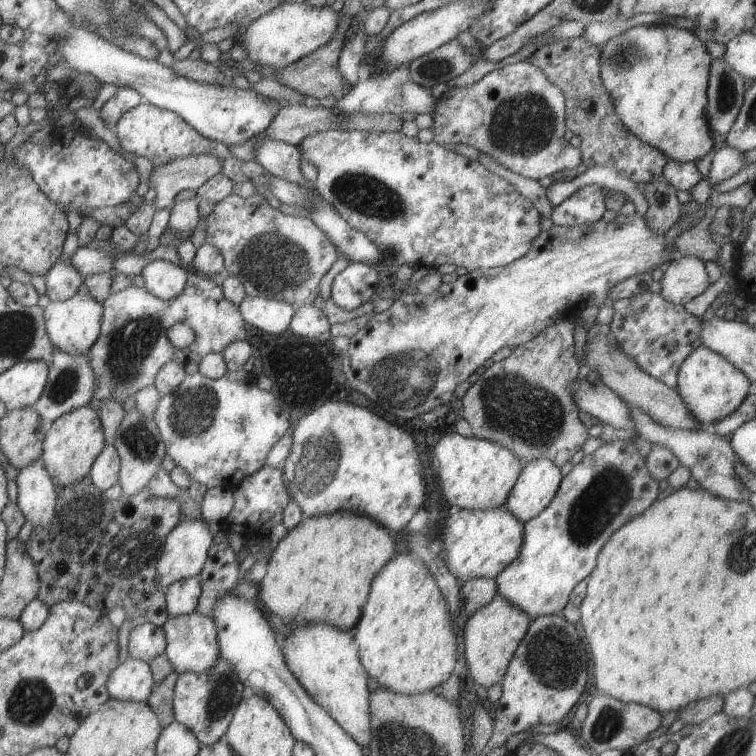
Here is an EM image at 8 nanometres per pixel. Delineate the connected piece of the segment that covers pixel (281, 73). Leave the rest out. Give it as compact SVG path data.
M342 11L340 14L340 20L338 28L336 28L336 34L330 42L326 42L324 46L320 46L307 54L304 58L282 68L282 70L276 70L276 79L282 80L282 84L286 84L290 88L297 90L299 93L314 96L314 98L326 98L327 96L333 97L335 100L340 100L344 98L348 91L352 88L340 74L340 68L338 66L341 48L343 46L344 36L350 28L350 23L353 20L351 16L346 16Z

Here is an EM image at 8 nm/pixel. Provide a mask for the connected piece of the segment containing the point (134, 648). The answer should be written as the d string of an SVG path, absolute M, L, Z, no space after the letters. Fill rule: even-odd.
M146 623L132 628L129 638L129 657L150 662L166 650L166 634L162 627Z

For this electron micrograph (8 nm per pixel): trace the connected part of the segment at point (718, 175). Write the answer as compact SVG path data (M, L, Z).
M724 146L714 153L710 172L708 172L708 181L711 186L716 186L722 180L728 180L732 176L742 172L746 166L746 156L738 152L736 148Z

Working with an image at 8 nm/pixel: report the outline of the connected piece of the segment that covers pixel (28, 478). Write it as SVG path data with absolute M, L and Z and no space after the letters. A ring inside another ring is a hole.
M42 459L19 470L16 482L19 490L17 505L25 519L34 528L50 524L54 520L54 514L58 512L58 496L56 485L44 468Z

